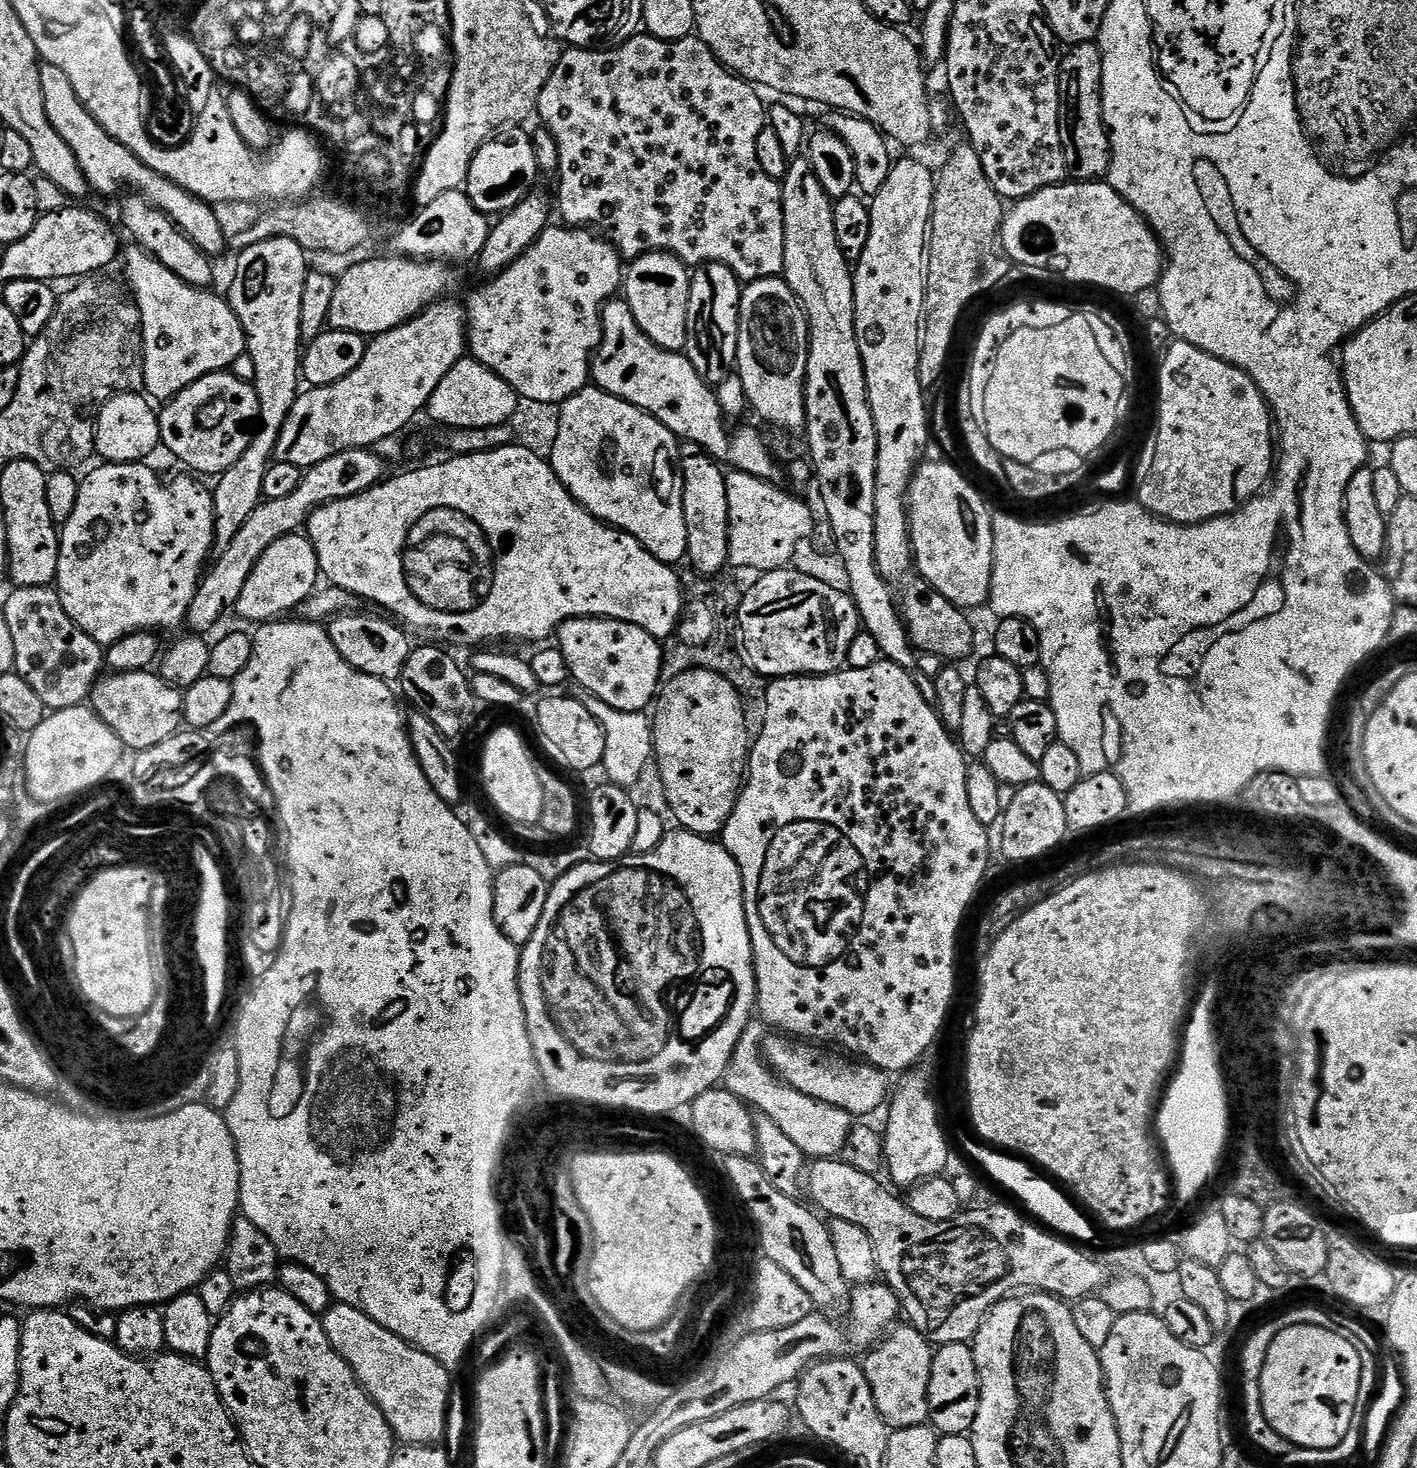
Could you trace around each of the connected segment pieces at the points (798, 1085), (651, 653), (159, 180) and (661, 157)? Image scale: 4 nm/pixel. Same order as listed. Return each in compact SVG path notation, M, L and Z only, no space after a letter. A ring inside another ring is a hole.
M780 1034L767 1035L763 1050L765 1063L785 1083L816 1101L844 1109L853 1117L868 1117L866 1115L882 1108L889 1097L889 1075L867 1062L855 1062L832 1053L835 1051L831 1049Z
M577 618L558 629L558 647L566 658L568 675L581 688L590 690L606 706L623 712L644 712L657 699L662 669L656 665L656 652L662 647L657 637L624 620Z
M41 63L40 77L42 78L42 102L46 102L46 118L50 118L50 126L54 126L54 130L58 130L58 134L62 134L62 138L70 146L70 150L74 150L74 158L78 158L78 166L86 174L89 189L91 189L93 193L101 192L104 196L112 196L123 184L129 184L129 186L132 187L129 189L142 194L155 208L166 213L190 238L190 242L194 242L194 246L198 246L213 258L219 257L219 252L224 248L224 228L220 225L219 218L216 217L217 209L213 207L213 205L204 203L204 201L198 199L198 197L191 196L190 193L179 188L174 182L170 182L162 174L158 174L154 170L147 168L130 149L126 146L122 146L122 142L118 142L114 139L114 137L85 110L84 103L76 97L74 90L70 86L70 78L66 78L66 74L62 74L62 70L58 70L58 66Z
M637 34L616 48L569 47L561 51L558 66L554 66L550 82L542 86L542 94L536 103L536 112L544 123L541 125L554 138L560 155L558 216L564 219L561 221L576 230L595 229L621 257L629 261L647 252L672 252L689 266L725 264L742 282L779 277L784 271L782 184L769 178L758 163L758 150L754 146L758 142L758 134L766 127L766 104L760 101L759 94L749 81L729 72L712 53L710 46L706 46L706 42L696 34L681 40L659 40L647 34Z

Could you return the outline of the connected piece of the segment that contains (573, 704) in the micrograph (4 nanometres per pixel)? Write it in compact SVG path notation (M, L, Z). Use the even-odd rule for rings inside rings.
M548 694L536 708L536 732L540 735L540 744L557 769L569 768L572 772L588 772L591 768L599 769L604 762L606 738L600 723L582 706L575 695Z

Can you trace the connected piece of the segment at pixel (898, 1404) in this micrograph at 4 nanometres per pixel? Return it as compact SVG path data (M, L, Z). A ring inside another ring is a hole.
M893 1327L862 1360L874 1406L878 1406L878 1414L892 1430L929 1423L928 1391L934 1348L917 1328L900 1327Z

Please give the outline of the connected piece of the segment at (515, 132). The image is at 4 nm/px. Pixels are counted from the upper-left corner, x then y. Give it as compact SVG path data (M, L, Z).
M509 126L495 134L484 143L478 150L478 154L474 154L474 162L470 162L470 174L468 175L468 183L466 191L470 202L478 211L485 214L503 214L509 212L514 206L518 206L518 202L522 202L522 198L526 198L529 192L537 187L536 180L540 176L540 168L536 164L536 155L534 154L534 146L532 145L531 135L520 126Z

